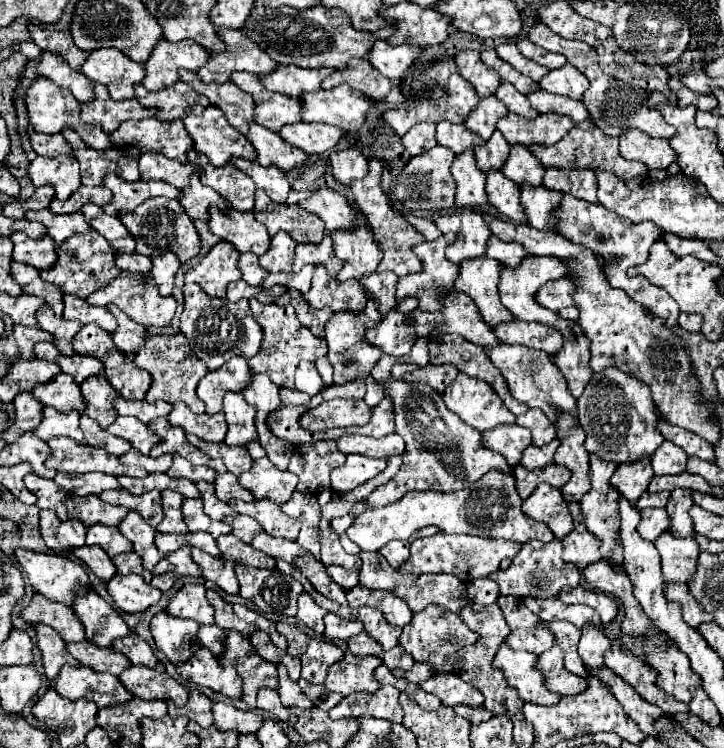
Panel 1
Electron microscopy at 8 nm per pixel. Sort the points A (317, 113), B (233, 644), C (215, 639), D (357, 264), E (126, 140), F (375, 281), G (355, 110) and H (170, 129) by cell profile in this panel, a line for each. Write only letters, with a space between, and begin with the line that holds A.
A G
B
C
D
E H
F

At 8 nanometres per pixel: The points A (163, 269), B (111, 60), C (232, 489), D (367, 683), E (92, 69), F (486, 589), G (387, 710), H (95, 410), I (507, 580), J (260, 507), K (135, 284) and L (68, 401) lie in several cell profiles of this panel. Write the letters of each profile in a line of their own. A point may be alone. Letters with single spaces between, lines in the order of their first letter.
A
B E
C
D
F
G
H
I
J
K
L

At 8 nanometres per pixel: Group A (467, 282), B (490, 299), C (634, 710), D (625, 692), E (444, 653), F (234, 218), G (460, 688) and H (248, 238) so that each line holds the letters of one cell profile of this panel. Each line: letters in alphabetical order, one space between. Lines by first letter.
A B
C D
E
F H
G

